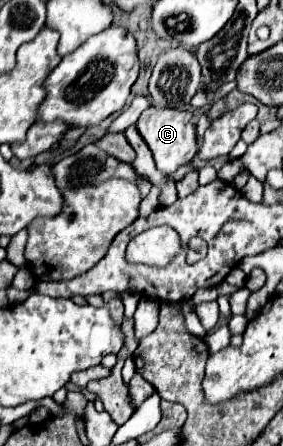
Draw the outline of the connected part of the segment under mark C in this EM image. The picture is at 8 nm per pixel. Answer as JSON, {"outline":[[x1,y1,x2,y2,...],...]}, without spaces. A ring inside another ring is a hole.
{"outline":[[149,107,141,113,137,121,137,131,147,143,147,147,153,153,155,165,159,171,173,175,181,165,189,163,193,155,197,153,197,137,195,137,195,125,191,123,193,113,191,111,177,111,177,109,159,109]]}

